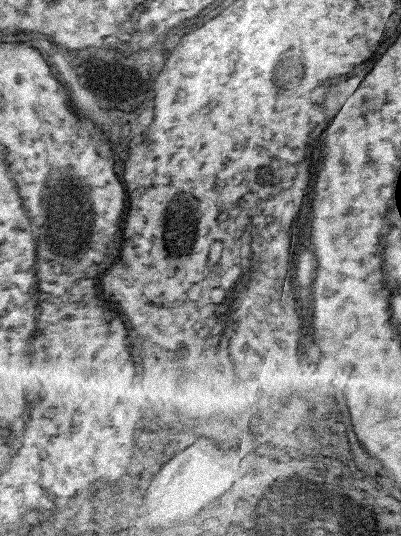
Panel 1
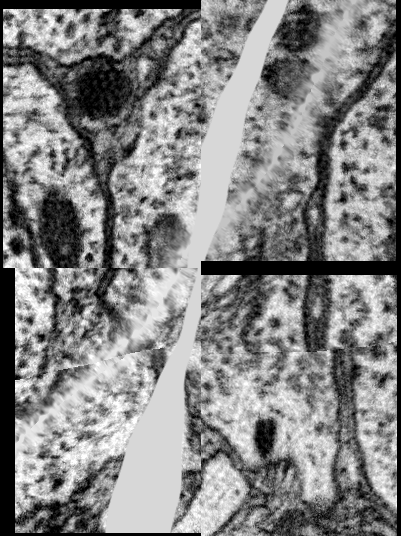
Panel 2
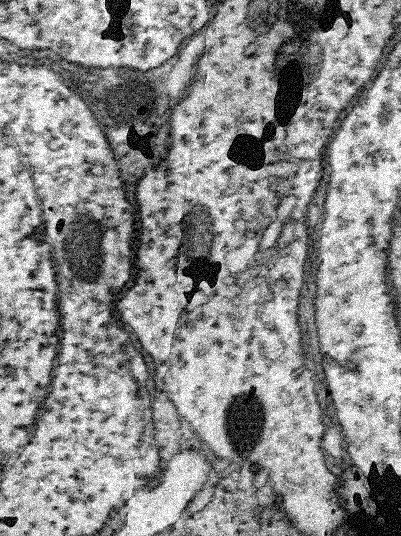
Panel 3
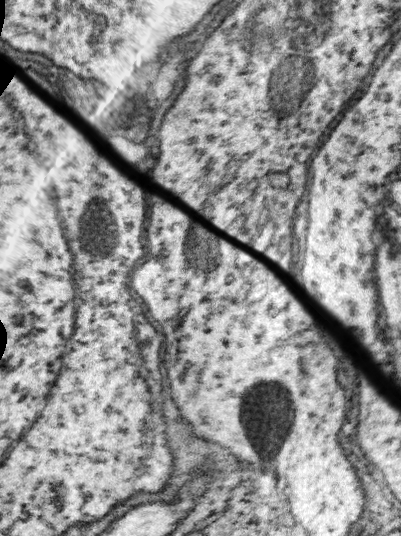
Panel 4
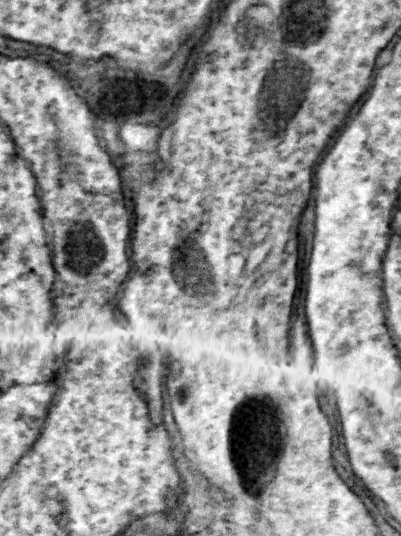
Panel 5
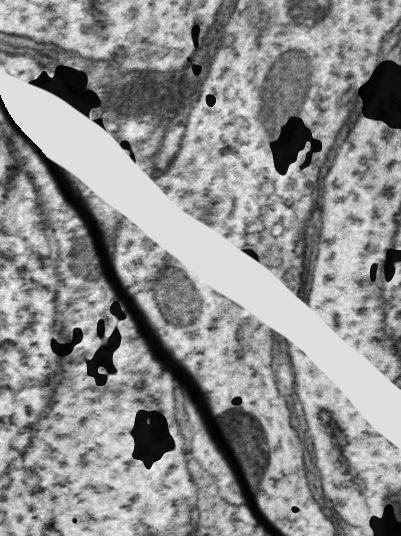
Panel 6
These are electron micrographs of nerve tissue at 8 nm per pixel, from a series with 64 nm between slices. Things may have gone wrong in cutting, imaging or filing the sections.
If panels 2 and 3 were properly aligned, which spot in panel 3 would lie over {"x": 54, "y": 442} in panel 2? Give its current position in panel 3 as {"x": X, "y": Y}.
{"x": 52, "y": 471}

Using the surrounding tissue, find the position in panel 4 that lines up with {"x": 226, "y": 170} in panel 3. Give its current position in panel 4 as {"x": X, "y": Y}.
{"x": 217, "y": 184}

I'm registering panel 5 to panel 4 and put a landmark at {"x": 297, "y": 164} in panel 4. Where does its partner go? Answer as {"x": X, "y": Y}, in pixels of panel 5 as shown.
{"x": 300, "y": 170}

